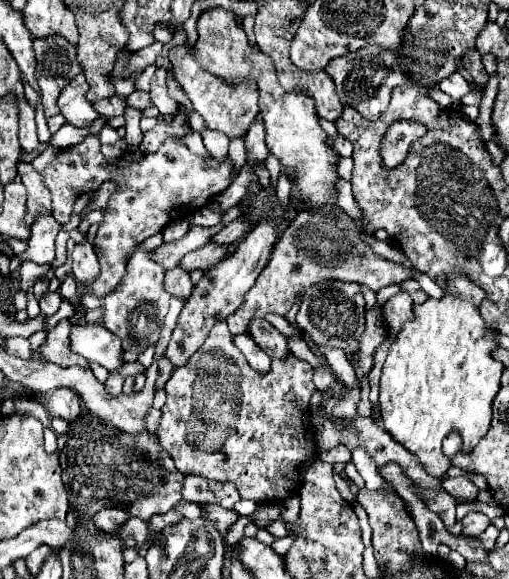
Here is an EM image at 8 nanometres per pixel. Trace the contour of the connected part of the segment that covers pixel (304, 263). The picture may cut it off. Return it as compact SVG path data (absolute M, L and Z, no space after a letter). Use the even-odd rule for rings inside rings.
M327 205L321 211L303 209L297 213L297 217L293 217L293 221L281 233L273 249L273 255L265 271L261 273L261 279L257 279L255 287L245 295L245 301L239 307L239 311L227 317L229 331L233 335L247 333L251 319L265 319L265 315L269 313L285 317L291 305L303 299L307 287L321 281L337 281L337 279L357 281L367 285L371 291L379 291L385 285L409 279L409 275L401 267L395 267L393 263L377 257L369 249L369 245L363 243L363 239L359 237L357 221L341 207Z

